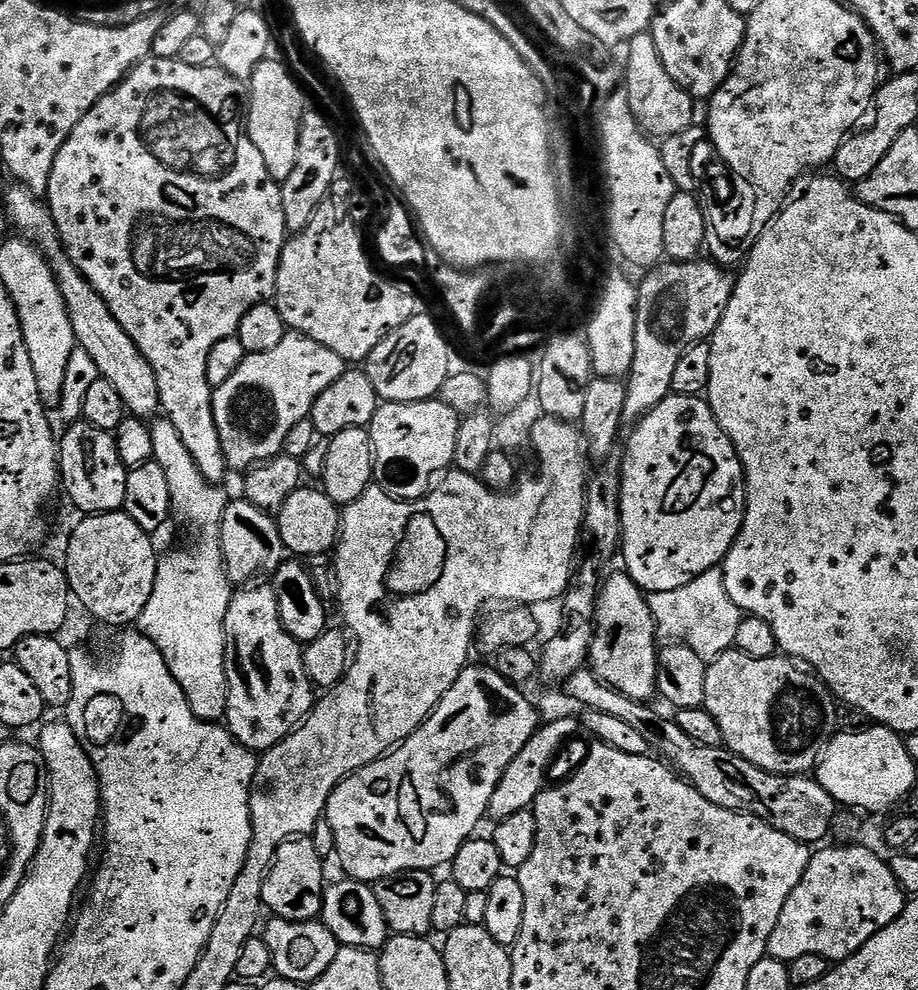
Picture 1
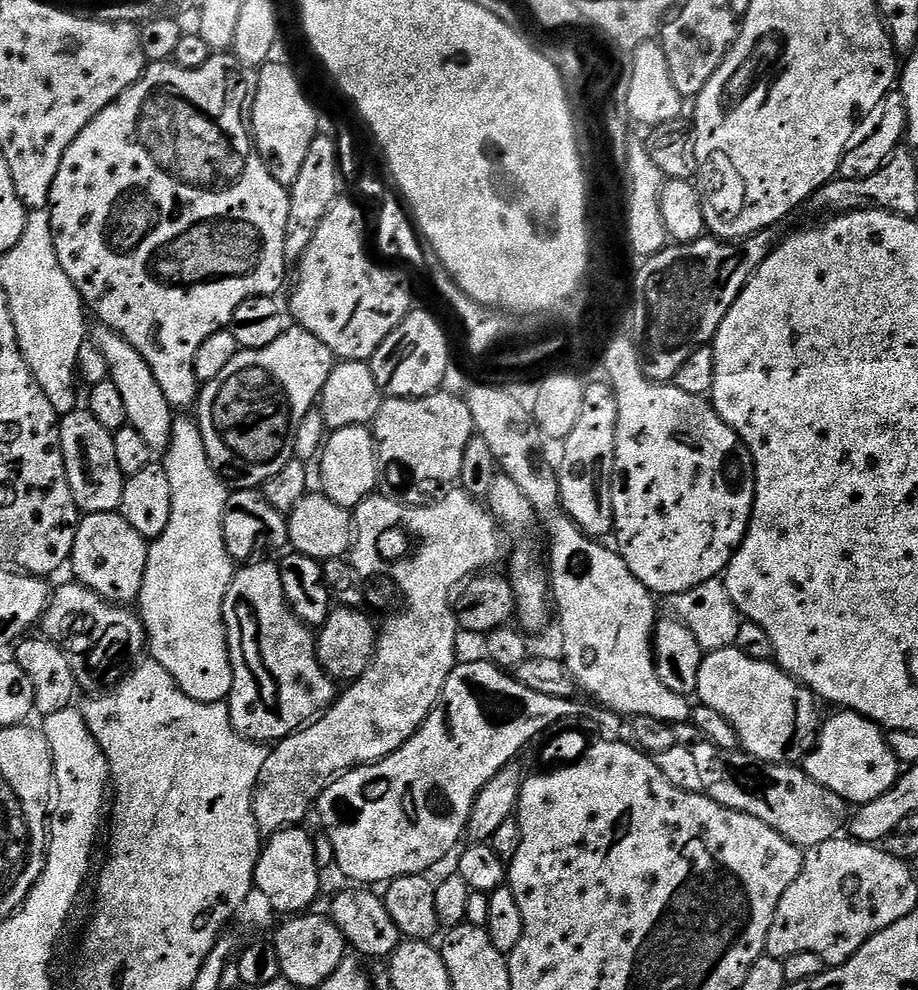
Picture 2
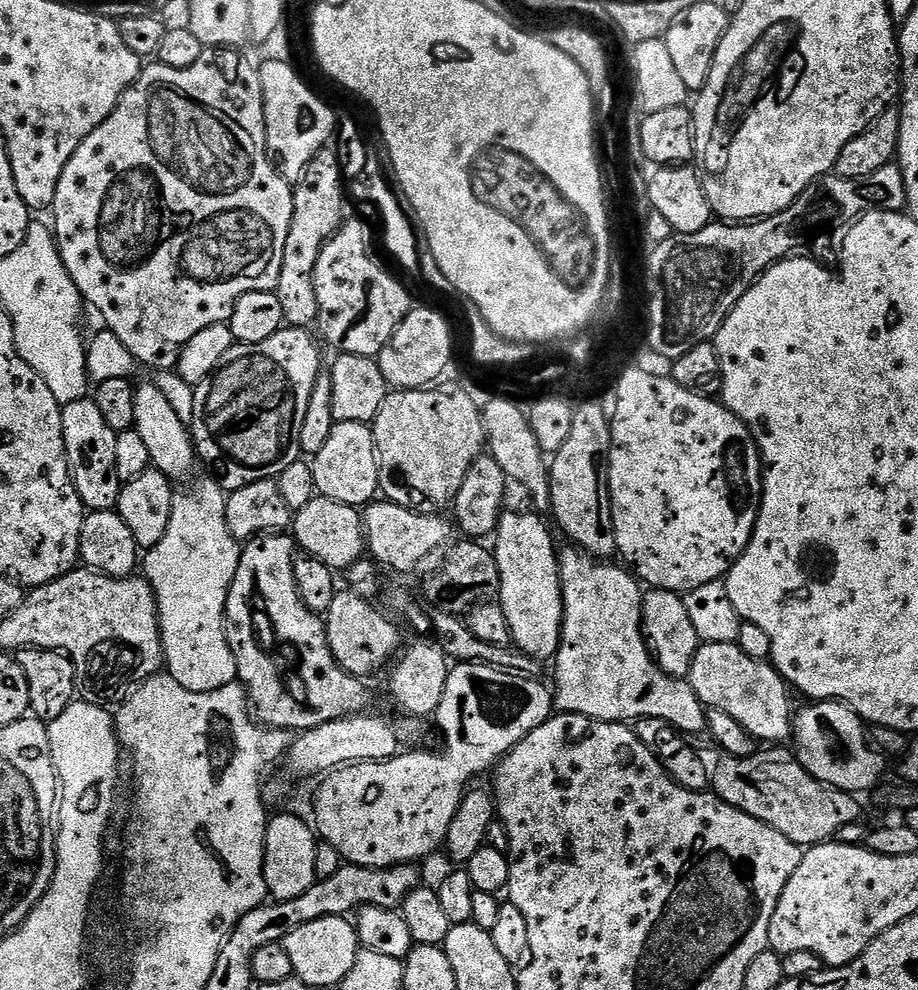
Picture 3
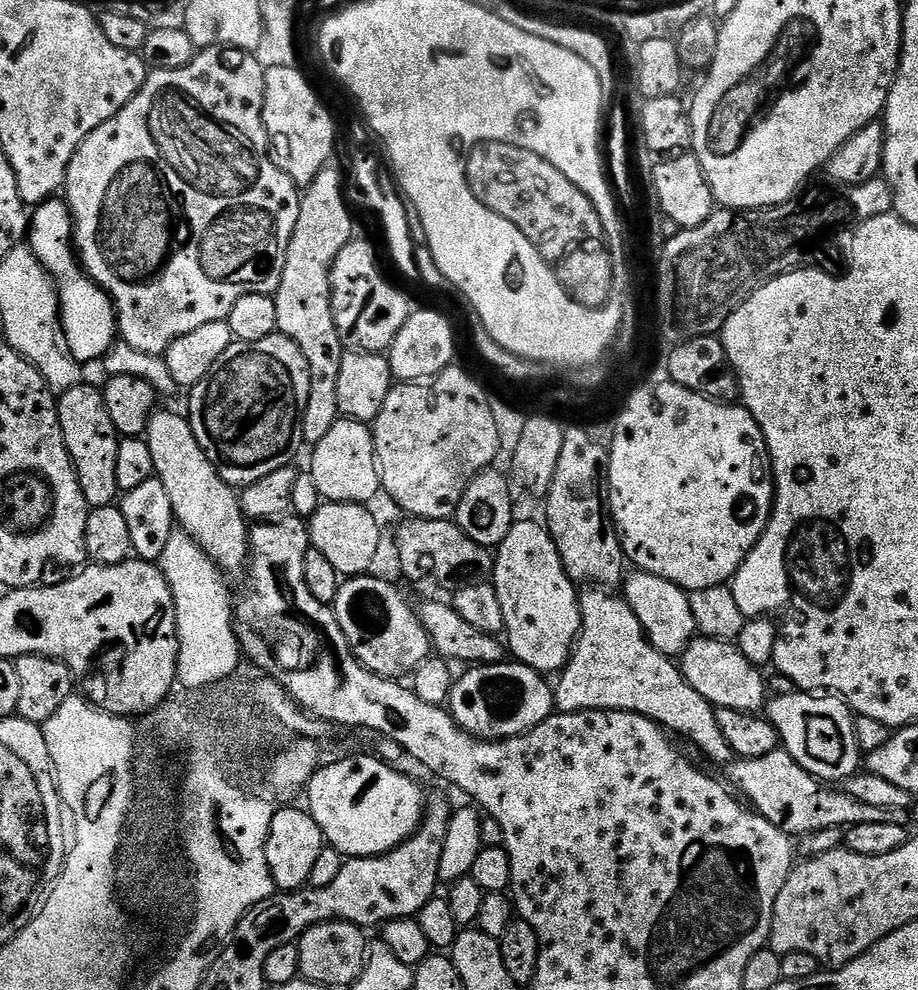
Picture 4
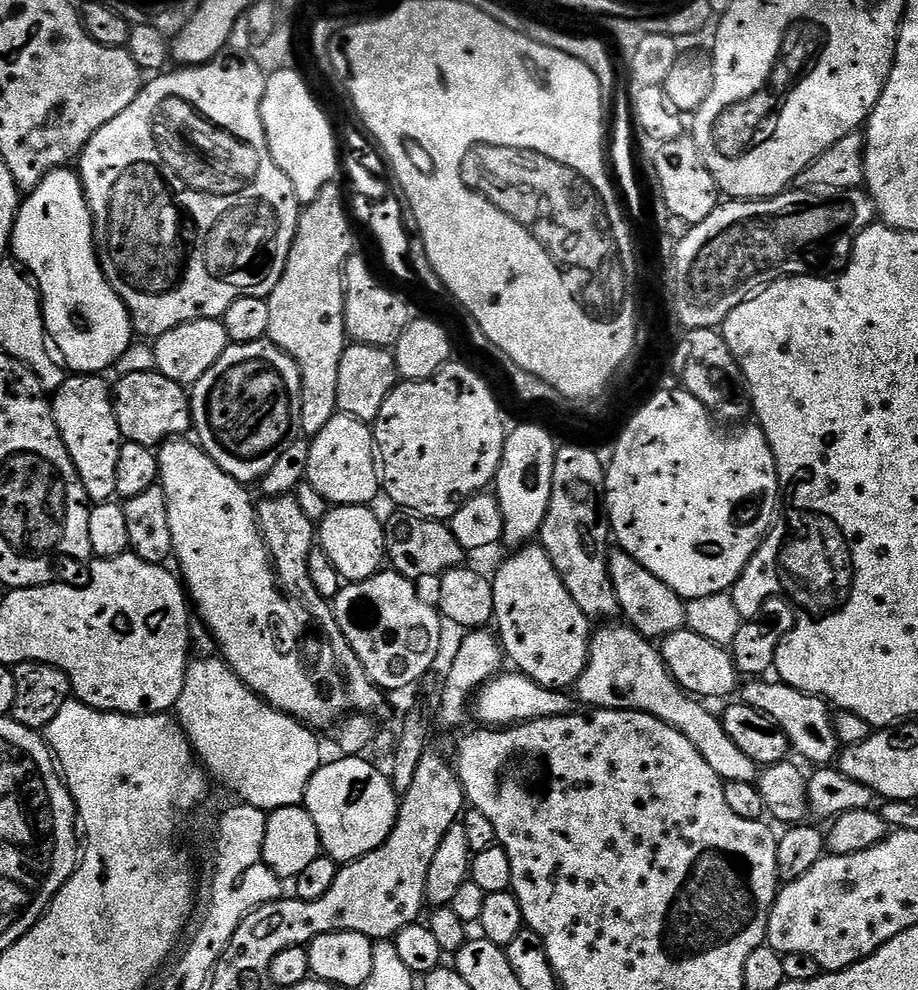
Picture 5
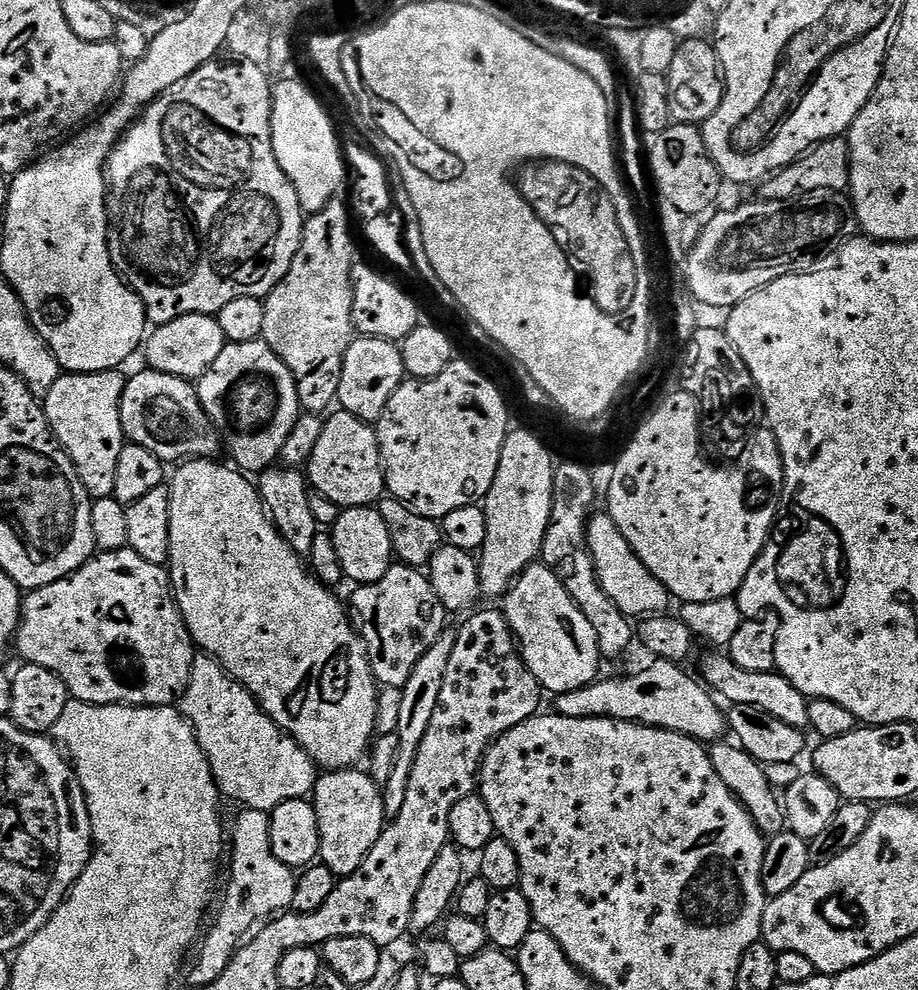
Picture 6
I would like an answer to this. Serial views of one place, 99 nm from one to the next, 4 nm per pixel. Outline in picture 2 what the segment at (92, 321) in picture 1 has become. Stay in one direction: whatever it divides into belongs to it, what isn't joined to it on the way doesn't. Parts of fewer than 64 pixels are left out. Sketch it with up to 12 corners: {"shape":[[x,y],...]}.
{"shape":[[114,330],[94,343],[126,406],[154,450],[171,440],[174,410],[146,358]]}

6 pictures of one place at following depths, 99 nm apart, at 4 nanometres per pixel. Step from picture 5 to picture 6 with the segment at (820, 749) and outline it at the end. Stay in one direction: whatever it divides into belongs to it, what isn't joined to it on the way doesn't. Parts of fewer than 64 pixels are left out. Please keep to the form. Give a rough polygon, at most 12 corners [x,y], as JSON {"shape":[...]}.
{"shape":[[705,658],[702,680],[729,705],[758,706],[801,730],[809,697],[785,676]]}

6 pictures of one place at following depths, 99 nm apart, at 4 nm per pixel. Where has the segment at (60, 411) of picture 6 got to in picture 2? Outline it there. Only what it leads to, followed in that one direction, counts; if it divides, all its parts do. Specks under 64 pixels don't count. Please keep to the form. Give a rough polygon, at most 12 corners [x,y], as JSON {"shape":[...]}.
{"shape":[[87,410],[60,417],[81,513],[115,512],[126,477],[112,432]]}

